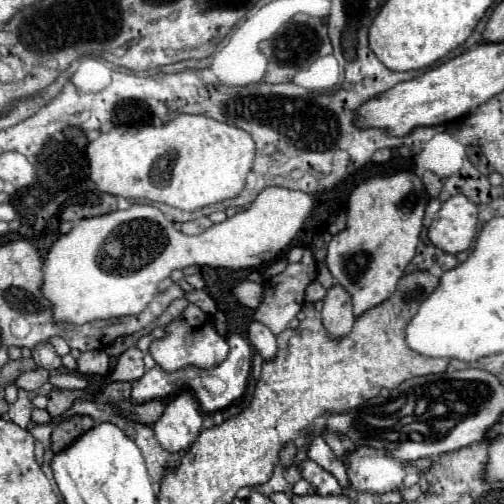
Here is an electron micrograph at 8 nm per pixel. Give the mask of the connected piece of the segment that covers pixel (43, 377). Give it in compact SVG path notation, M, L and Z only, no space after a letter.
M37 368L37 370L25 372L23 376L19 376L19 380L15 384L23 390L39 390L47 380L49 380L49 372L43 368Z

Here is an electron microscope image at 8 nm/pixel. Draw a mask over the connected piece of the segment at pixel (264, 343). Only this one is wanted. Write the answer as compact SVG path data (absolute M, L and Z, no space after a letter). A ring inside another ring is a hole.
M251 322L249 340L251 340L253 348L261 354L263 360L271 360L271 358L277 356L277 340L275 340L273 332L265 324Z

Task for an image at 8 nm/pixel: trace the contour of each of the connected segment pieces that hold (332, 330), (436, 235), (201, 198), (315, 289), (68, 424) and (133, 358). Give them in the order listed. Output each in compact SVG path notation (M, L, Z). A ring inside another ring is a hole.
M339 284L327 290L321 310L321 322L329 338L343 338L353 328L355 316L351 308L351 296L347 296L347 290L339 288Z
M463 194L443 202L429 226L429 240L447 254L469 250L477 234L477 206Z
M181 114L175 120L163 126L117 126L107 134L101 134L97 140L87 146L89 158L89 178L93 184L111 196L149 200L169 204L179 210L199 210L223 200L237 198L245 186L245 178L253 168L255 142L241 128L211 120L207 116Z
M313 280L313 282L309 284L309 288L307 288L305 300L307 300L307 302L317 302L317 300L321 300L323 296L325 296L325 288L323 288L317 280Z
M73 416L65 422L61 422L55 430L53 430L53 454L63 452L71 442L75 442L81 434L85 434L87 430L91 430L95 426L95 422L89 416Z
M129 348L127 352L123 352L117 360L115 370L109 374L111 380L119 380L119 382L137 382L141 376L145 374L145 366L143 366L143 352L139 348Z

